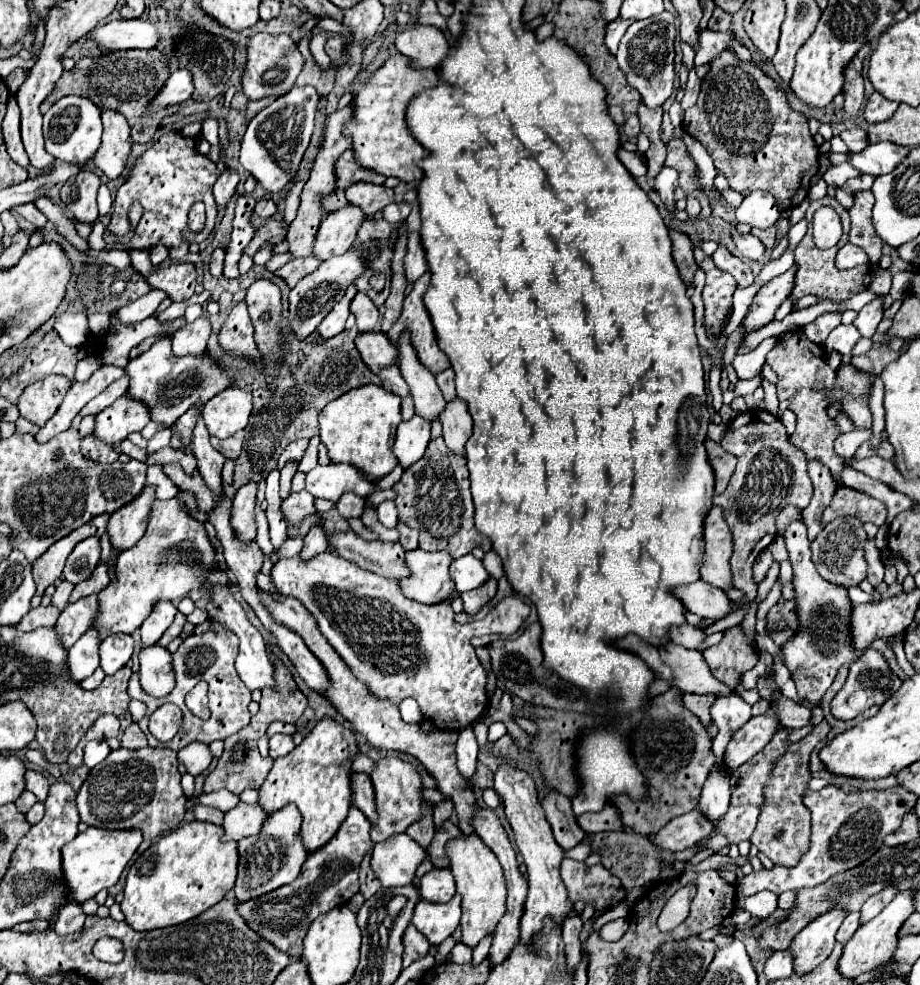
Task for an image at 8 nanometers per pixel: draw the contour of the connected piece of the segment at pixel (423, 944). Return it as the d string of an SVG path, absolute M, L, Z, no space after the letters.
M413 925L407 927L405 935L403 935L403 943L405 943L405 953L403 953L403 967L409 967L413 961L423 959L429 953L429 943L427 937L423 933L419 933Z

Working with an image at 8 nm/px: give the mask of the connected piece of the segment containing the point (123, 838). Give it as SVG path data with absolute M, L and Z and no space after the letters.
M87 827L87 831L79 833L71 843L63 847L63 873L67 879L69 899L75 903L83 903L85 899L95 897L101 889L113 887L133 853L137 851L143 835L139 829L101 829Z

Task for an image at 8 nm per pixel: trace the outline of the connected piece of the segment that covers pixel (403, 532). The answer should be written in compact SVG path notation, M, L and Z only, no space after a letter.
M399 523L399 525L397 525L397 531L399 531L399 543L403 545L405 551L409 551L409 549L417 549L417 547L419 547L419 543L417 543L419 533L417 533L415 529L411 529L411 527Z

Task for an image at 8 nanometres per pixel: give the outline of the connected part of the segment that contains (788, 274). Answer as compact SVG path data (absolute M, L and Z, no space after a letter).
M795 265L789 271L785 271L783 275L777 275L775 279L765 283L757 291L757 295L749 307L749 313L745 317L745 331L759 329L759 327L767 325L769 321L773 321L777 307L791 295L793 283L795 283Z

